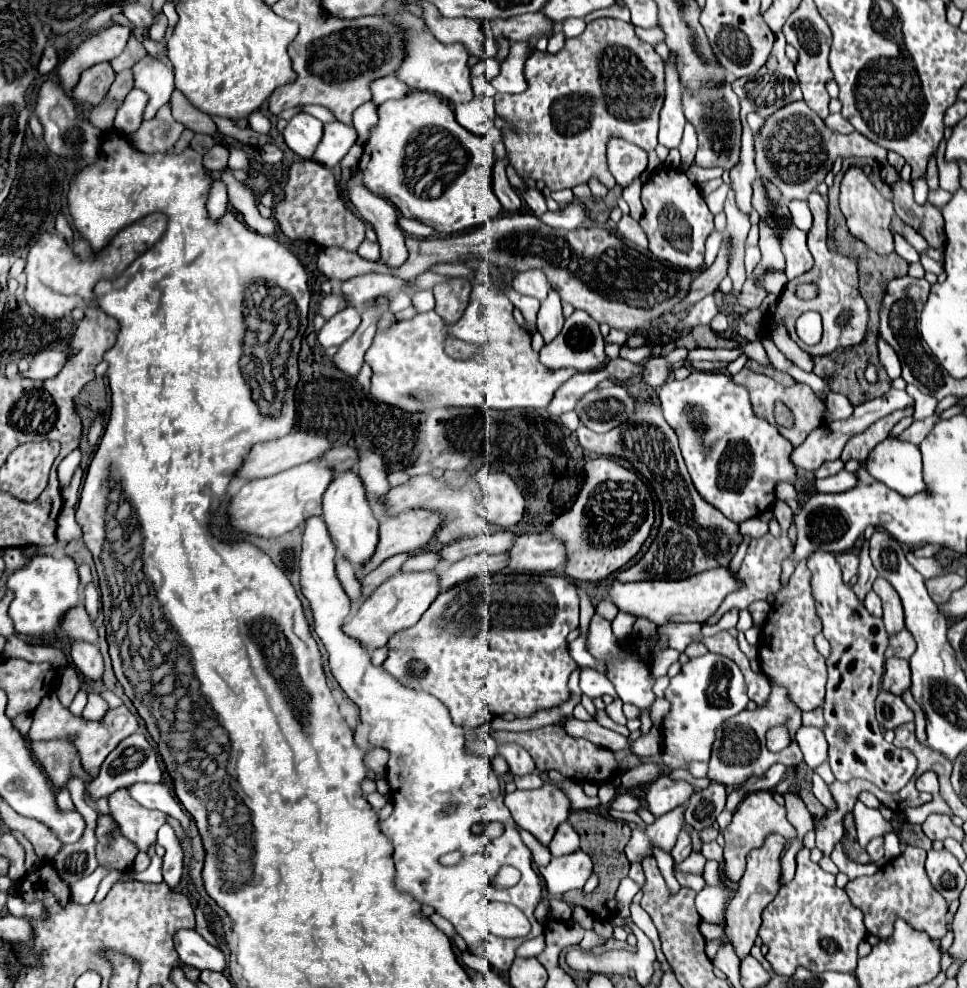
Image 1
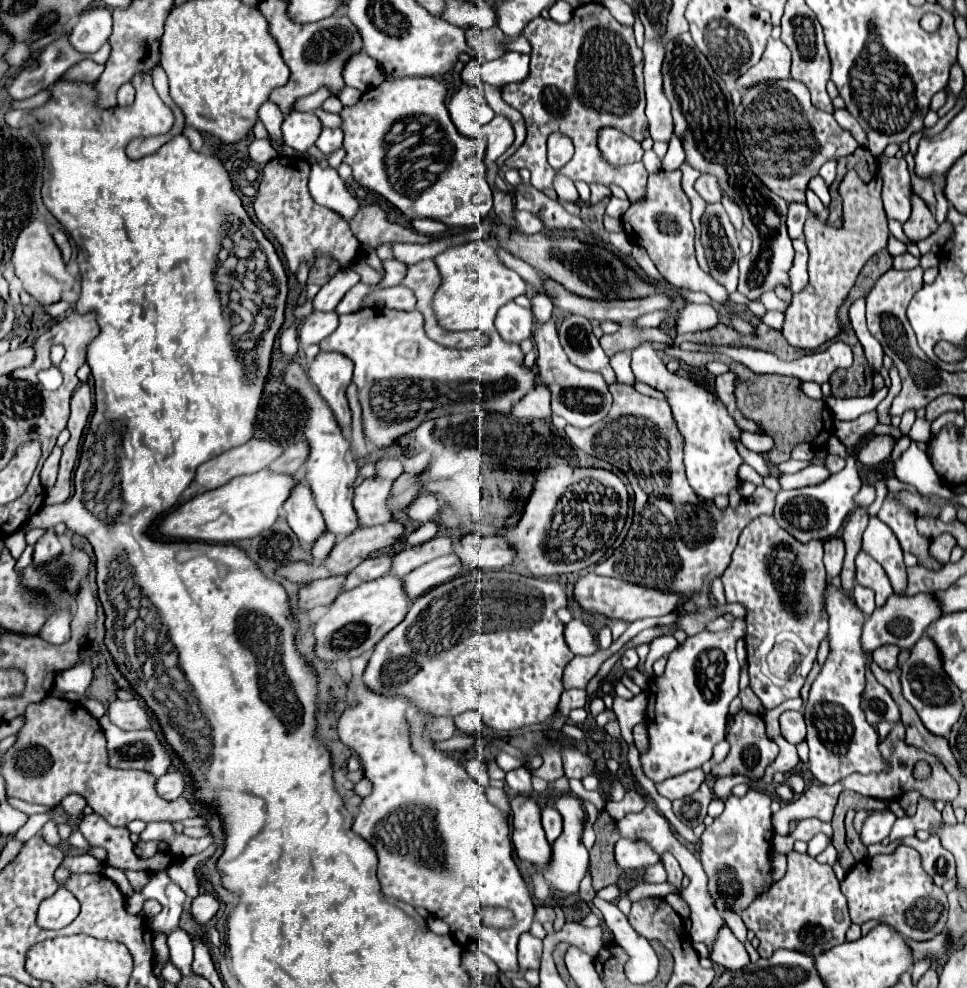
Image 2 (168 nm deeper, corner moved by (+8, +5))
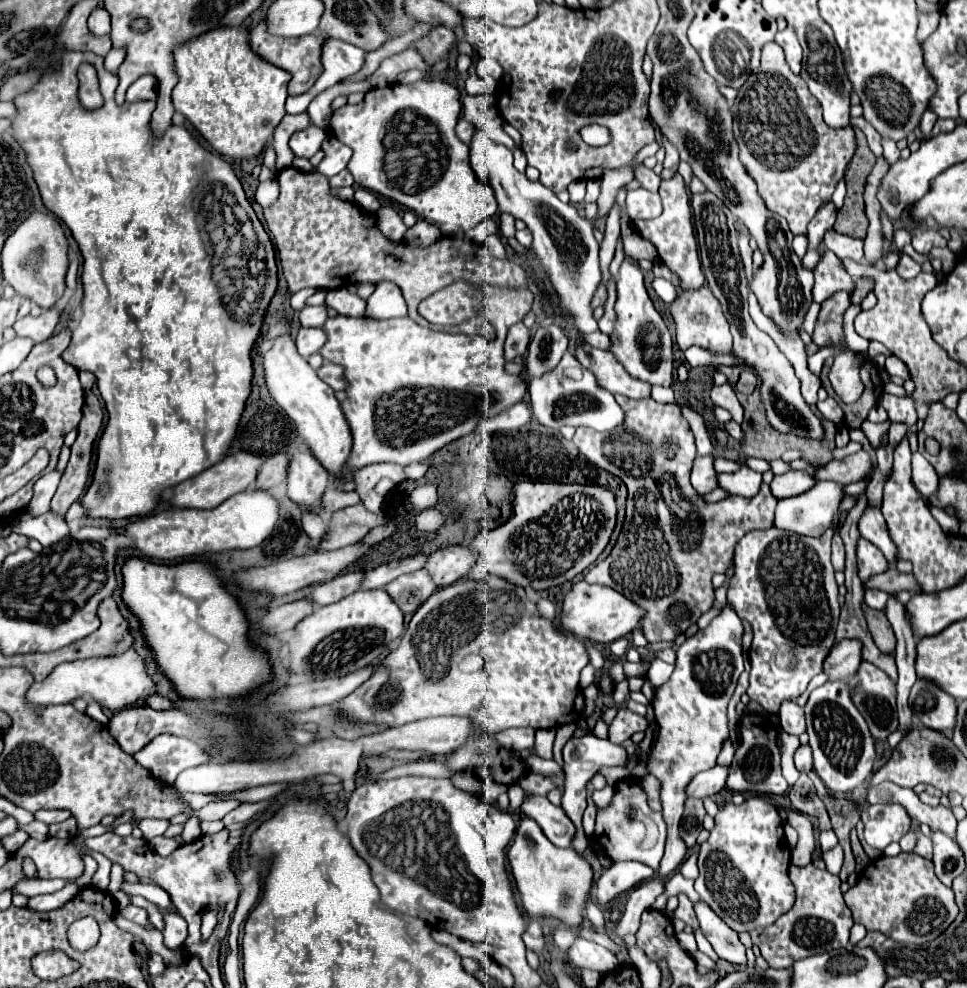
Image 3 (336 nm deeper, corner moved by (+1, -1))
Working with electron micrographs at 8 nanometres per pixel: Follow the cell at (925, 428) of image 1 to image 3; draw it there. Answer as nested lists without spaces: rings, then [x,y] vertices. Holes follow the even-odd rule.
[[[860,450],[842,460],[832,460],[828,464],[824,464],[822,468],[818,468],[814,472],[814,478],[816,480],[832,480],[832,482],[838,482],[844,486],[850,482],[864,480],[870,472],[872,472],[870,456],[864,450]]]

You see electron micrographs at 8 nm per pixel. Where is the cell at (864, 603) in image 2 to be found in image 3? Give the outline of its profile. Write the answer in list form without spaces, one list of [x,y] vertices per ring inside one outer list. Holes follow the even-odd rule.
[[[866,590],[864,594],[864,600],[870,608],[884,608],[886,606],[886,600],[888,600],[888,594],[882,592],[882,590]]]

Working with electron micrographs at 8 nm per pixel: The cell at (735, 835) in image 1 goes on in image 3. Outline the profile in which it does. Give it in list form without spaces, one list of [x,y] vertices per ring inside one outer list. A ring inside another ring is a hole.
[[[750,796],[740,806],[734,806],[732,802],[724,804],[714,816],[714,822],[716,824],[710,830],[710,838],[704,844],[700,844],[700,854],[698,854],[700,876],[694,880],[696,892],[738,934],[752,932],[758,926],[774,924],[776,918],[788,912],[796,900],[794,884],[788,878],[790,848],[784,838],[782,818],[776,806],[760,796]]]

